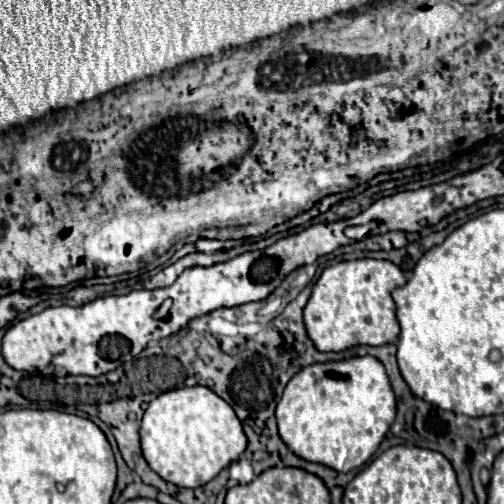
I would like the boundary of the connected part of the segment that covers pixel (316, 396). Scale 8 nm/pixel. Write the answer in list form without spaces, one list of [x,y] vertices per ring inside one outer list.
[[[374,356],[312,364],[286,386],[276,406],[278,432],[288,448],[336,472],[360,468],[378,450],[396,416],[396,400],[384,366]]]

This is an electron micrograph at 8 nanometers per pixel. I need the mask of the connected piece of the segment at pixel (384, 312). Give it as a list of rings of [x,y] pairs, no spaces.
[[[360,258],[350,262],[338,262],[334,266],[324,268],[318,282],[312,288],[312,294],[308,298],[308,304],[304,306],[304,326],[308,332],[308,338],[316,344],[316,350],[320,352],[342,352],[352,346],[382,346],[396,342],[400,334],[400,326],[396,322],[396,306],[392,300],[392,290],[406,284],[404,272],[388,262],[388,260],[372,260],[372,258]]]

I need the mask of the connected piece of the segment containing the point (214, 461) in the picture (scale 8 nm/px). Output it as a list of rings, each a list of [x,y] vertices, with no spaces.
[[[206,386],[180,388],[150,402],[140,426],[142,454],[148,466],[166,482],[200,488],[246,450],[246,436],[234,410]]]

